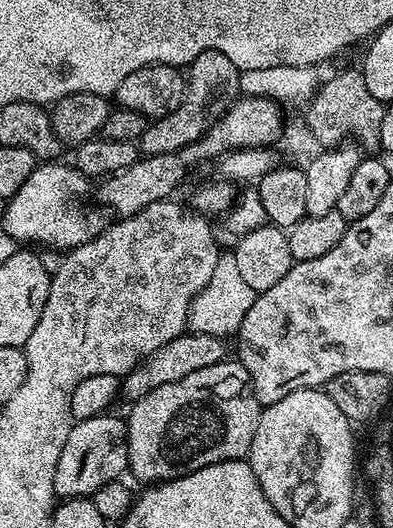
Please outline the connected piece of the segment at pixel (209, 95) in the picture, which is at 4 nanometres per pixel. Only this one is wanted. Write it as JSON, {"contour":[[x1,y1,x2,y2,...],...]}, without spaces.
{"contour":[[206,49,198,53,198,57,194,57,194,61,187,64,184,96,178,109,174,109,174,113,162,116,161,119,153,119,149,122,138,141,139,150,144,155,165,155,171,151,177,152,181,147,186,147,195,139,199,139,209,122,208,106,219,95,238,88,239,77,240,70,236,68,234,61,230,61,230,57,226,57,226,53,218,53,218,49]]}

